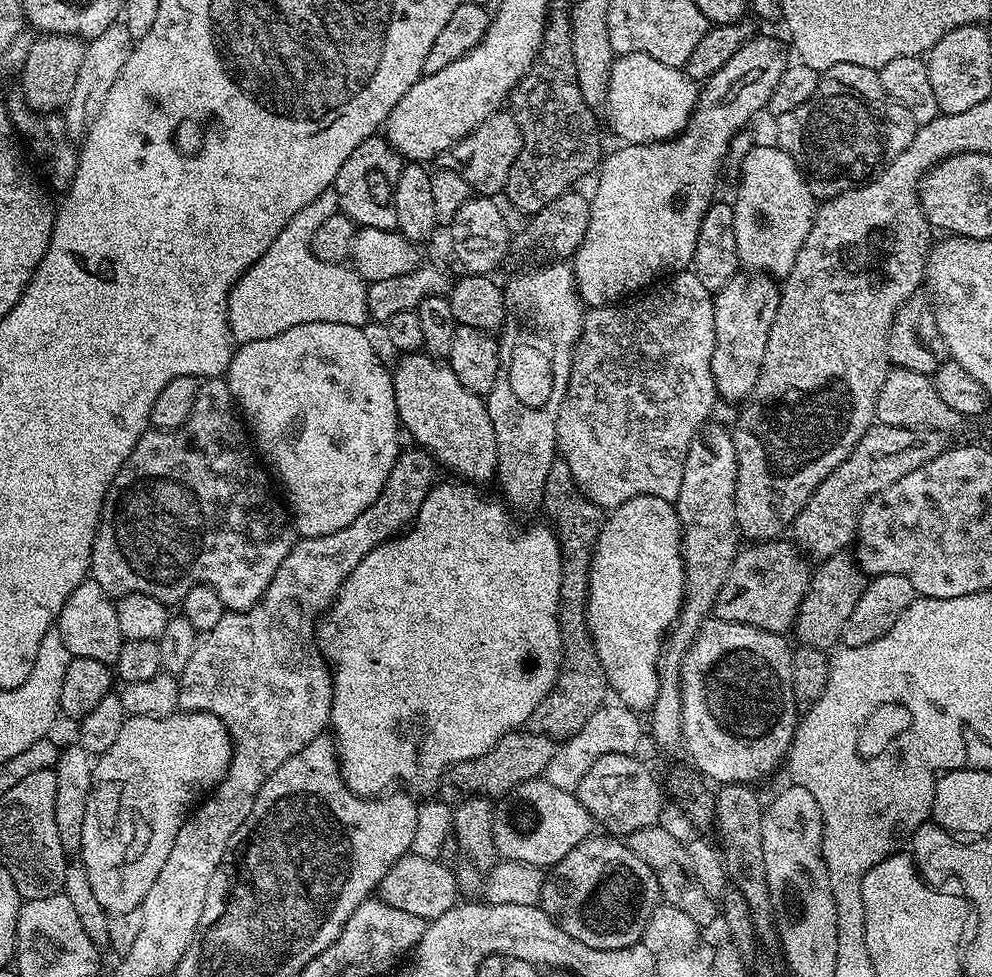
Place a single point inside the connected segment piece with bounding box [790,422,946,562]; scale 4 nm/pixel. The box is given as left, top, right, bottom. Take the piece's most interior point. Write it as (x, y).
(824, 527)

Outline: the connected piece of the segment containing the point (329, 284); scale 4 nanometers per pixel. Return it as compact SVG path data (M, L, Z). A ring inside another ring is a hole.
M335 187L318 194L318 198L310 202L310 206L298 210L298 214L290 218L282 234L274 238L270 250L266 250L266 254L262 254L262 258L258 258L258 262L254 262L252 268L247 268L238 277L228 299L228 321L232 339L237 345L258 342L258 338L274 338L282 334L282 330L290 330L290 326L302 326L306 322L342 322L355 328L369 323L368 290L365 281L360 279L359 272L344 264L322 262L312 252L312 239L318 226L322 226L322 222L337 215L339 206Z

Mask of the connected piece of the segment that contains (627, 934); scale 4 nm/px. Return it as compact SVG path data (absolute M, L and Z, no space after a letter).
M593 834L574 846L566 858L551 865L544 878L539 907L570 938L578 938L578 942L598 950L618 950L643 941L646 924L661 900L656 874L638 854L630 854L627 843L608 834Z

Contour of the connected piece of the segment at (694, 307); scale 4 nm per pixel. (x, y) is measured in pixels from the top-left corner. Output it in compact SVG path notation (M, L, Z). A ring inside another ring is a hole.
M685 270L675 273L666 281L630 301L606 304L602 308L588 308L585 311L584 333L576 343L570 382L560 411L560 422L556 426L556 446L566 466L570 466L570 474L574 474L577 486L583 490L586 498L590 498L590 502L594 502L598 507L611 510L622 506L622 502L630 502L630 498L635 496L657 496L673 502L678 498L678 490L682 490L682 470L686 466L690 446L709 423L708 415L711 414L712 407L718 404L716 383L712 373L712 359L716 349L713 302L713 293L706 290L706 286L699 281L697 275L690 270Z

